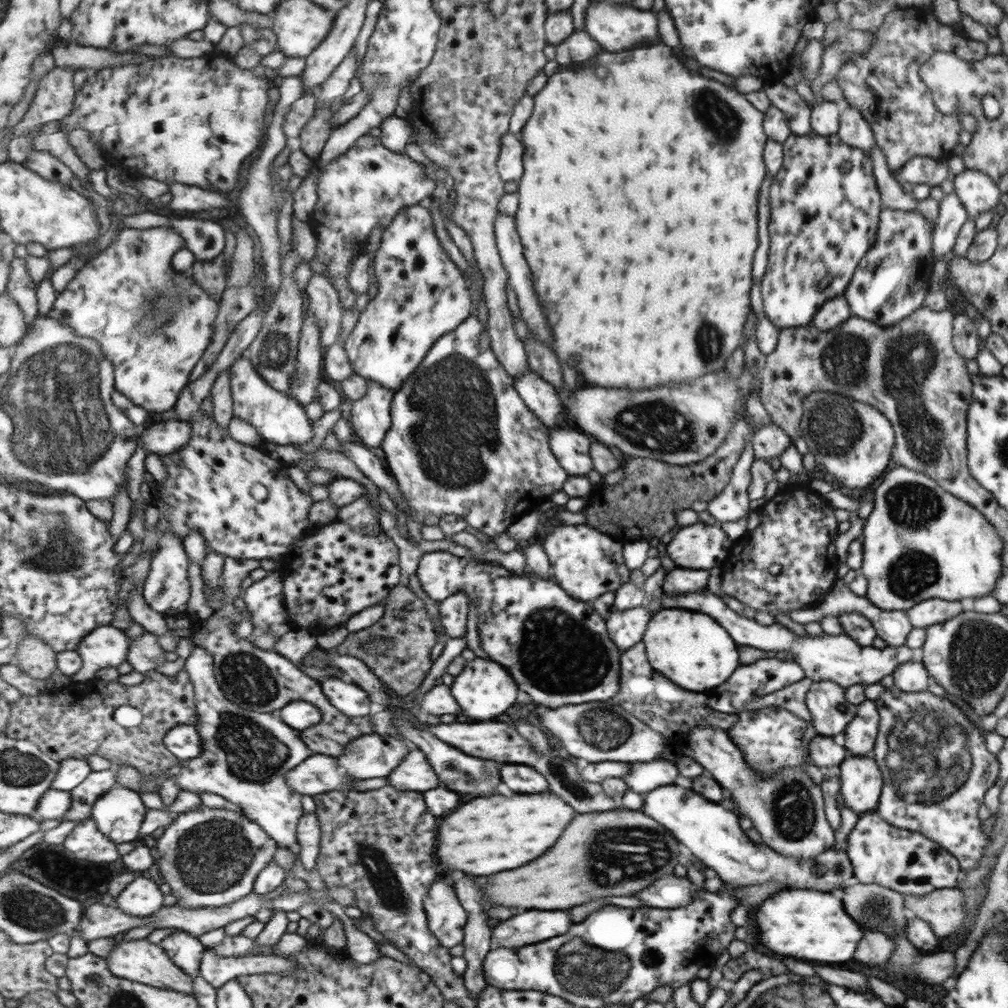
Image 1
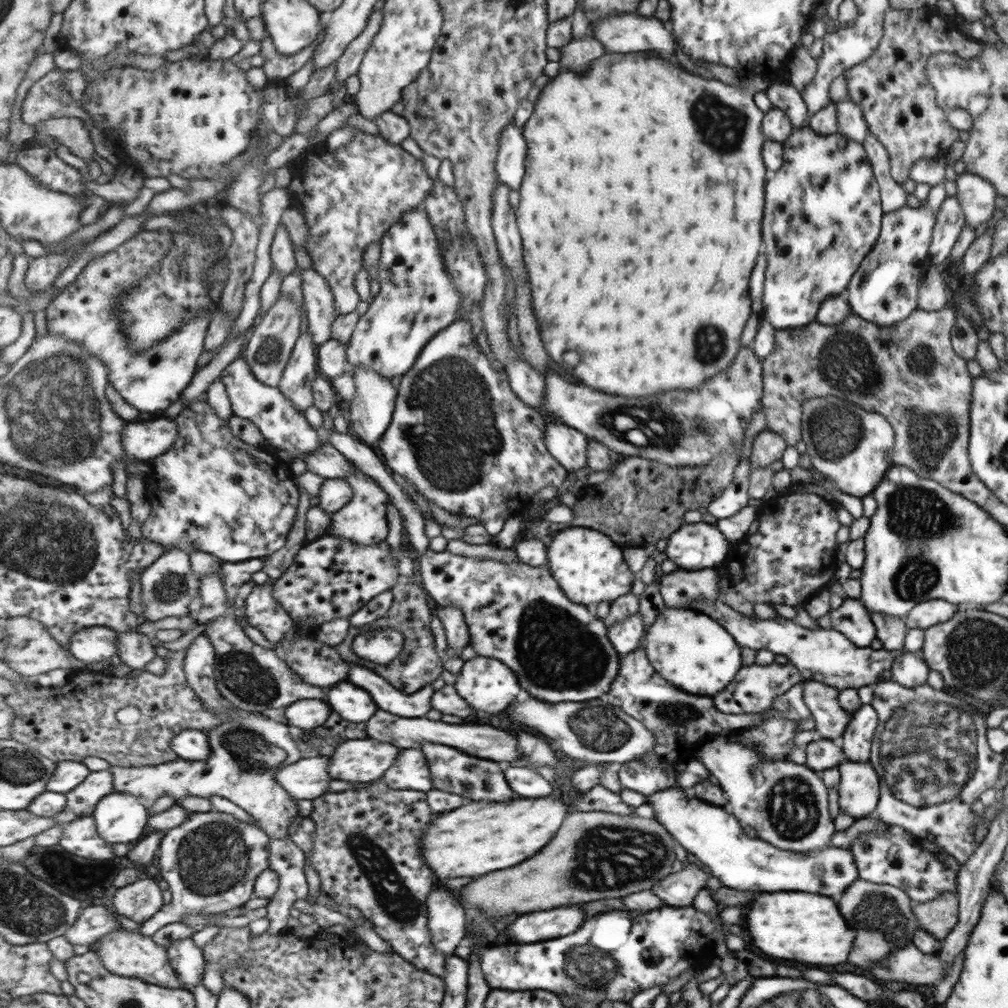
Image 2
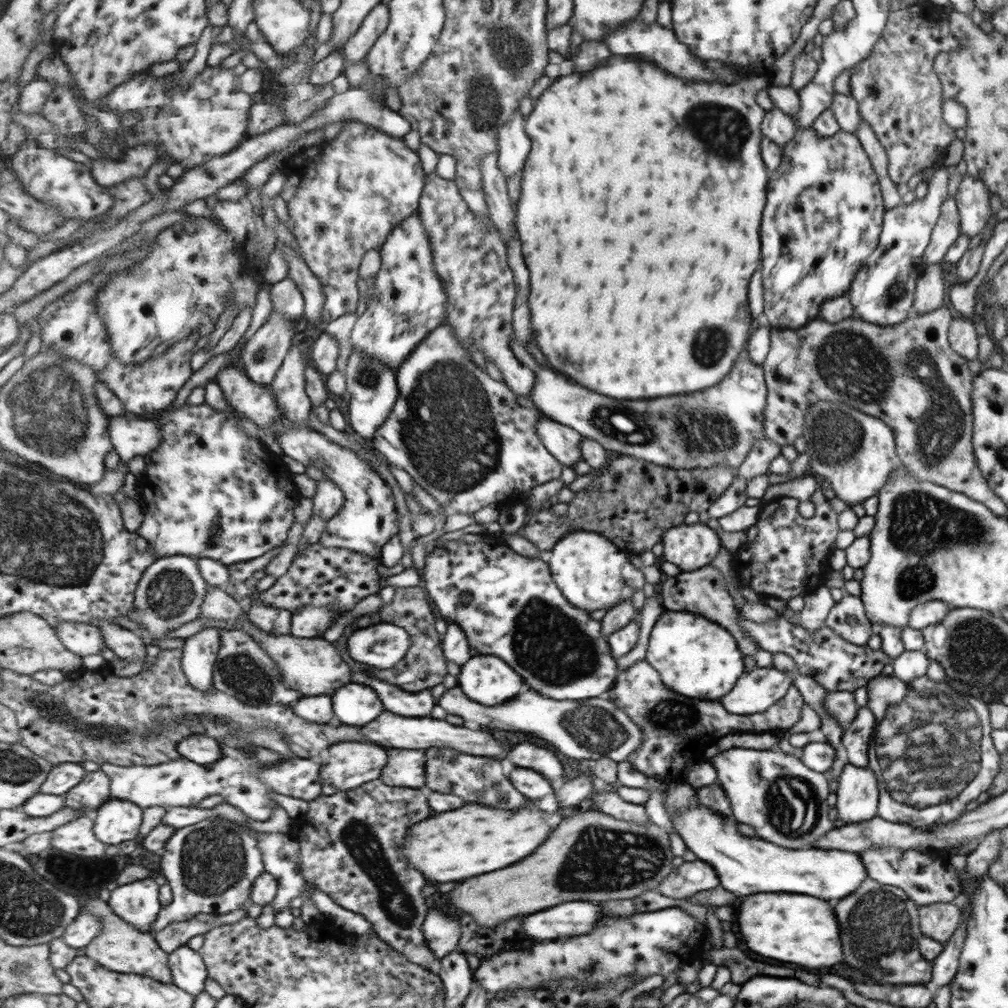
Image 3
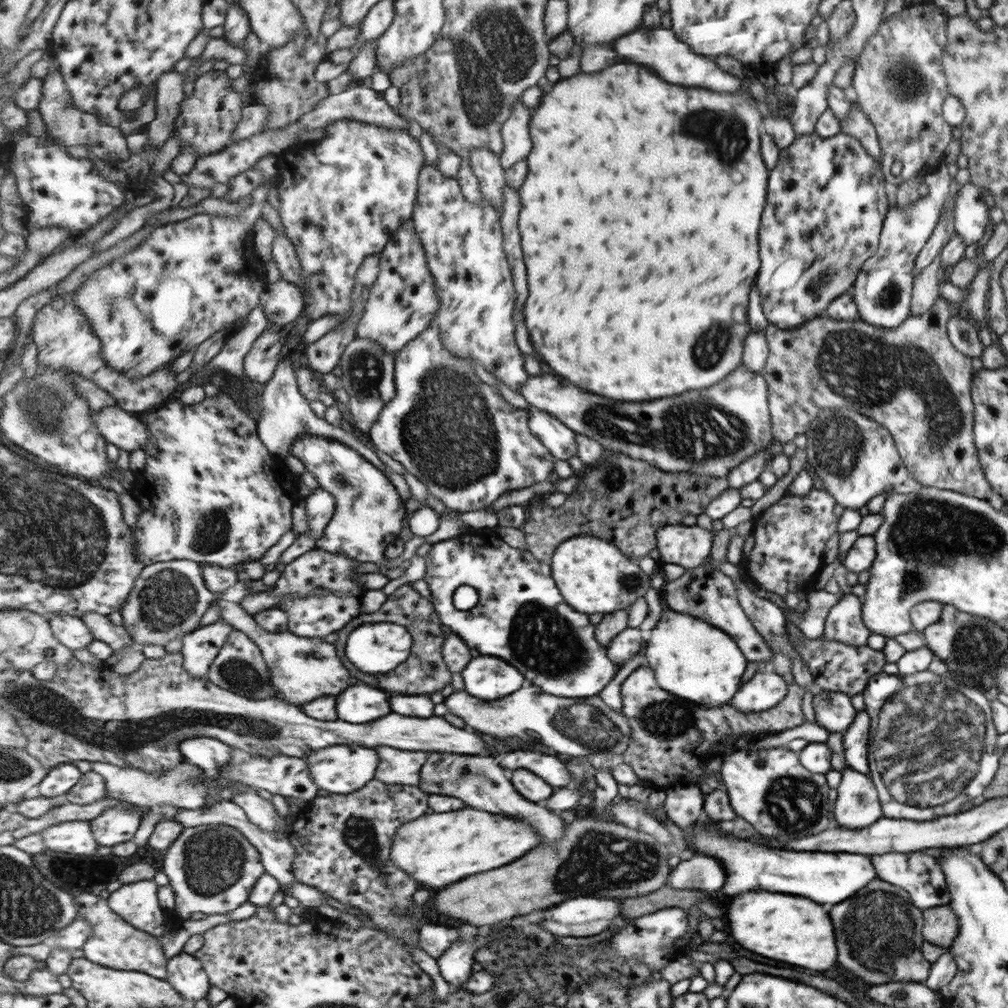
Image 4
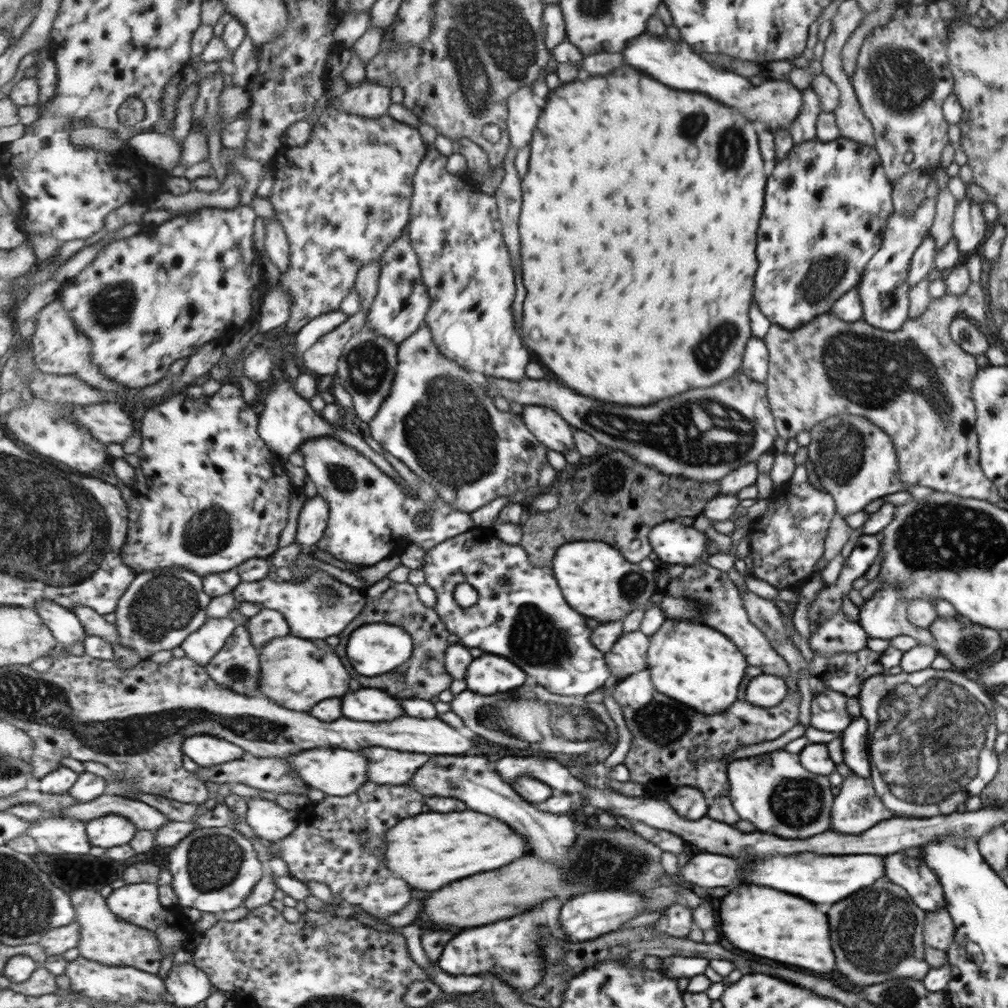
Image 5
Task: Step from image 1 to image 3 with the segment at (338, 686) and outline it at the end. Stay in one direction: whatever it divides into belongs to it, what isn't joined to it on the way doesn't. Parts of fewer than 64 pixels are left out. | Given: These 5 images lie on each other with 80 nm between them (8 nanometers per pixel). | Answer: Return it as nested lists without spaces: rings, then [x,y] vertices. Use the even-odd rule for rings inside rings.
[[[349,683],[333,696],[335,714],[345,725],[363,727],[385,712],[379,694],[365,684]]]

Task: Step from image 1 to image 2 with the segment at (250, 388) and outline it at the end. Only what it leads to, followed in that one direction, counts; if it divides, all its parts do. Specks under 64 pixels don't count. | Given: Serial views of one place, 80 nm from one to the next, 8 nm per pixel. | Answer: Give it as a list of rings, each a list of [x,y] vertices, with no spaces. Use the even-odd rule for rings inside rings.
[[[241,358],[231,363],[221,380],[226,382],[234,414],[254,423],[263,434],[266,444],[288,450],[301,458],[323,446],[317,429],[311,427],[305,414],[281,392],[281,389],[259,381],[259,378],[251,371],[251,365],[247,360]]]

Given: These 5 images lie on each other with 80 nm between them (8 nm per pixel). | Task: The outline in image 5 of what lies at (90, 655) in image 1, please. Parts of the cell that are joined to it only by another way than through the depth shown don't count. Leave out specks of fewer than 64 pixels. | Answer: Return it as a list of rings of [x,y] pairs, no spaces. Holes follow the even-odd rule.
[[[45,599],[38,602],[36,611],[60,644],[69,645],[87,638],[86,628],[71,609],[54,603],[53,600]]]

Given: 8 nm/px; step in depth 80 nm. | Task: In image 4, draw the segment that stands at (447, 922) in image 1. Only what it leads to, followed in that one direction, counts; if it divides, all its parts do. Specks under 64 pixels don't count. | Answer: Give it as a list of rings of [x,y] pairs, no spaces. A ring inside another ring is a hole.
[[[425,923],[418,932],[420,948],[438,960],[459,939],[459,930],[435,923]]]

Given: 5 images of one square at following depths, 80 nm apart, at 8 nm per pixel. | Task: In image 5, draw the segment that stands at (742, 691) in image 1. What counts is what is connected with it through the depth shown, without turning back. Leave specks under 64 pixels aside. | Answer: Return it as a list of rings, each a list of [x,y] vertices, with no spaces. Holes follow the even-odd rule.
[[[762,672],[750,678],[743,698],[753,706],[769,708],[779,704],[786,694],[787,689],[782,678]]]

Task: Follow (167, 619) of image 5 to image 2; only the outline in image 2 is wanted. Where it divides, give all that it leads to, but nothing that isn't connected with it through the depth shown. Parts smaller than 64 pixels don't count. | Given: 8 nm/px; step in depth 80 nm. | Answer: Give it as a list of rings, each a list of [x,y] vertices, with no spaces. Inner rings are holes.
[[[177,548],[166,551],[159,560],[156,560],[150,567],[141,573],[141,606],[144,609],[144,616],[151,622],[169,618],[169,616],[189,615],[189,606],[201,594],[202,579],[195,576],[190,553]]]

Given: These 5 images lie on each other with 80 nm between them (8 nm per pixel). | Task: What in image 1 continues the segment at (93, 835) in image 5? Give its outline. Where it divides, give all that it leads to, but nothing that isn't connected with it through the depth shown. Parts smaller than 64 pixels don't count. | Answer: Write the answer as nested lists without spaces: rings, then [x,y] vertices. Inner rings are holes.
[[[116,786],[95,803],[92,819],[97,822],[99,830],[117,844],[121,842],[137,844],[140,842],[141,830],[147,813],[148,808],[141,800],[139,792],[131,788]]]

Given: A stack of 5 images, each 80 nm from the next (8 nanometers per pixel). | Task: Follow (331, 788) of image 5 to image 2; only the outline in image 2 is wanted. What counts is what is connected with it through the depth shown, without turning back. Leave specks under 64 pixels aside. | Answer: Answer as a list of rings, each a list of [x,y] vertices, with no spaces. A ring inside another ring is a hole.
[[[371,738],[349,740],[328,757],[329,771],[333,779],[371,784],[383,779],[399,752],[399,747]]]

